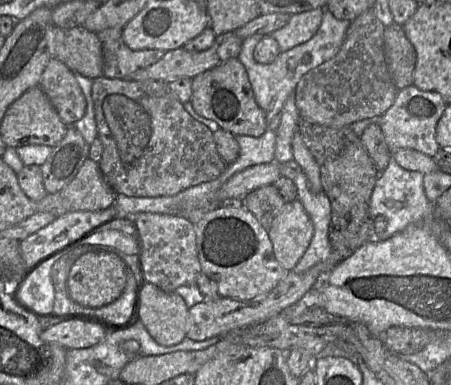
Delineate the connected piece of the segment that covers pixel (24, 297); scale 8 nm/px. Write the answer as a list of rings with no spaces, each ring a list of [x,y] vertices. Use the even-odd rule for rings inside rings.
[[[50,258],[31,271],[19,289],[20,300],[37,312],[52,312],[53,310],[54,285],[51,269],[55,261],[55,258]]]

